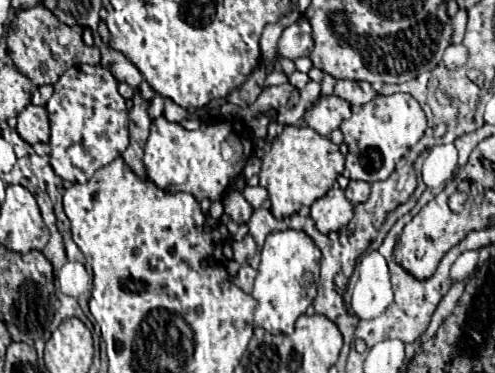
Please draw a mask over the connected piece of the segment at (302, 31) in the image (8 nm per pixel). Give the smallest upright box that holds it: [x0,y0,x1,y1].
[279,16,313,60]

